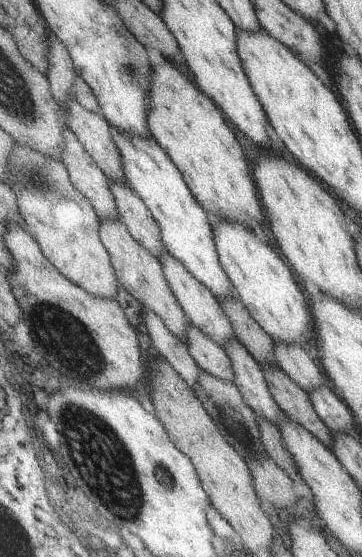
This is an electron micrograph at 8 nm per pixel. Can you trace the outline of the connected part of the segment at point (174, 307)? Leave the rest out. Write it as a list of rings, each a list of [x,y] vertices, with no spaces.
[[[120,220],[100,223],[99,238],[109,253],[118,285],[141,303],[144,310],[152,311],[161,321],[164,321],[166,329],[172,335],[178,337],[182,343],[186,343],[189,322],[166,282],[159,259],[155,259],[151,253],[146,252],[139,243],[136,243]]]

